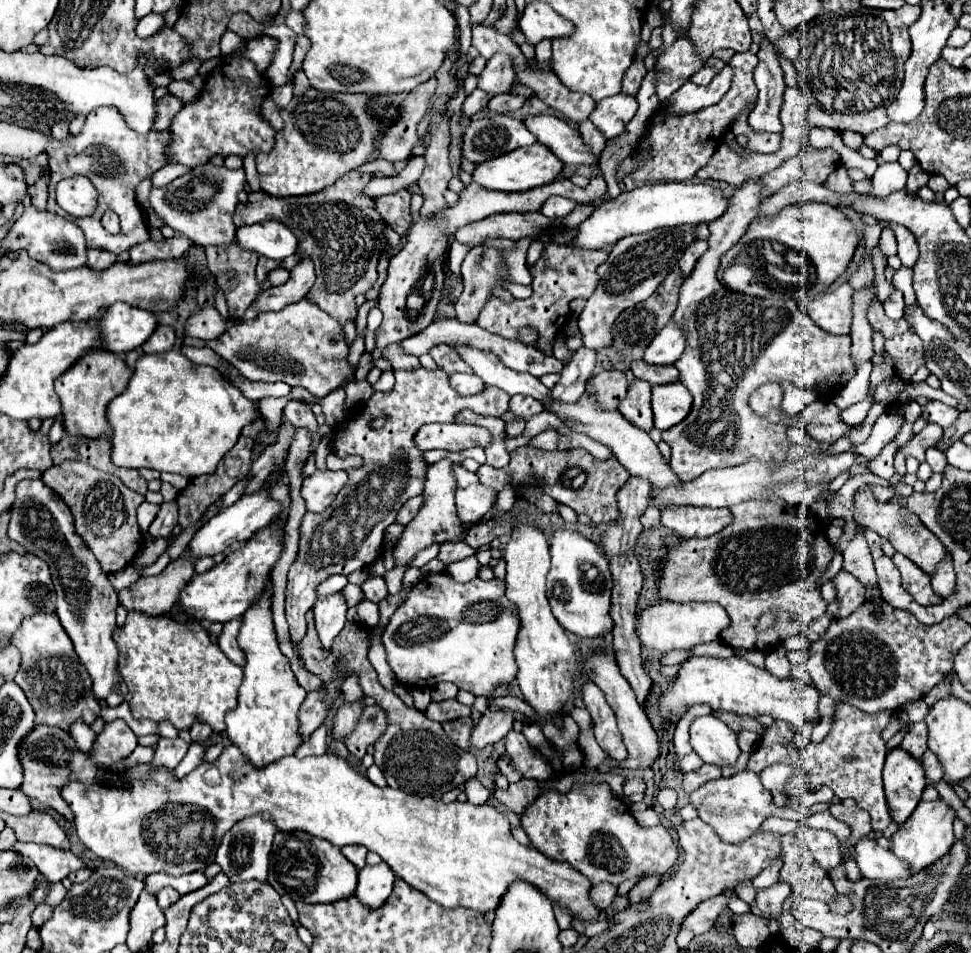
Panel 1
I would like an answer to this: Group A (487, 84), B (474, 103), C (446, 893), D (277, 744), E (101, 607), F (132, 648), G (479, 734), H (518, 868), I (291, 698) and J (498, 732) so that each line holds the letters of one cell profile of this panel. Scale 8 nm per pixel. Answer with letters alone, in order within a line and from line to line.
A
B
C H
D I
E
F
G J

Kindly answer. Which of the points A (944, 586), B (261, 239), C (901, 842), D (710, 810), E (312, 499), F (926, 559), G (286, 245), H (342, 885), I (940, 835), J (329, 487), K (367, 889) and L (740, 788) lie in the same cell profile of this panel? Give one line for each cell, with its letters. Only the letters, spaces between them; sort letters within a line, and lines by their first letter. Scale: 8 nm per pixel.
A
B G
C I
D L
E J
F
H
K

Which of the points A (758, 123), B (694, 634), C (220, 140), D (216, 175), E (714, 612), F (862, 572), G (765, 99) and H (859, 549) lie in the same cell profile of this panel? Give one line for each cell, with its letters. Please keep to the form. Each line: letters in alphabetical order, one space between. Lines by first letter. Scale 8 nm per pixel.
A G
B E
C
D
F H

